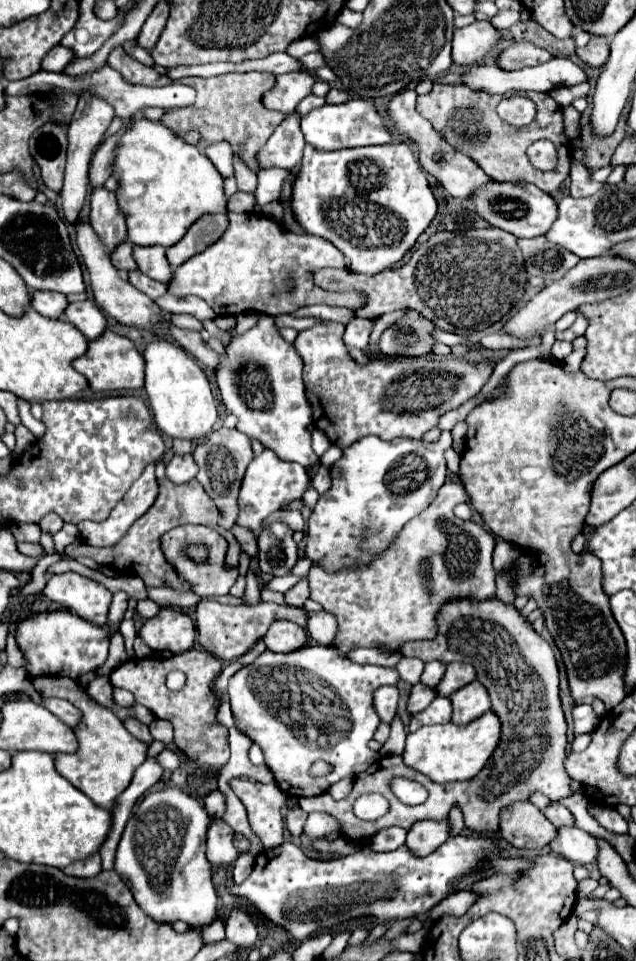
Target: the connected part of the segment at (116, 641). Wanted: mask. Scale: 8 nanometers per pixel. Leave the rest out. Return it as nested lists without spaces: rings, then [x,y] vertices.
[[[115,633],[115,635],[111,637],[109,657],[107,657],[107,661],[105,661],[99,669],[95,669],[95,673],[97,673],[97,675],[109,675],[115,667],[119,667],[119,663],[125,663],[127,659],[129,659],[129,657],[127,657],[125,647],[123,647],[123,637],[121,637],[121,633]]]

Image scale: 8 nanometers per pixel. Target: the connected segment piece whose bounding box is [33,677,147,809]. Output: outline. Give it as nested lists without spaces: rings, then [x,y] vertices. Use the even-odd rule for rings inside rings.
[[[39,677],[33,681],[33,687],[43,697],[67,699],[83,711],[83,721],[75,729],[79,749],[75,753],[57,753],[55,767],[67,781],[71,781],[97,805],[107,809],[115,807],[115,799],[129,787],[135,769],[147,759],[147,743],[135,739],[113,711],[101,707],[97,701],[85,695],[81,685],[69,677]]]

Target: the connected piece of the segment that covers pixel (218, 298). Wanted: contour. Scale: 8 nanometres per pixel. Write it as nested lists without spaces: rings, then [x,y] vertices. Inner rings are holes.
[[[227,213],[229,217],[229,227],[225,235],[207,247],[203,253],[191,257],[187,263],[175,269],[173,281],[167,285],[169,293],[173,295],[197,295],[207,305],[217,313],[217,315],[239,315],[239,313],[249,313],[257,311],[263,315],[283,315],[283,313],[293,313],[299,307],[305,305],[337,305],[337,307],[347,307],[351,311],[357,311],[365,303],[365,295],[359,291],[323,291],[313,283],[313,273],[323,267],[345,267],[345,257],[337,247],[333,247],[327,239],[315,237],[315,235],[297,235],[281,227],[275,219],[269,219],[267,215],[261,213]]]

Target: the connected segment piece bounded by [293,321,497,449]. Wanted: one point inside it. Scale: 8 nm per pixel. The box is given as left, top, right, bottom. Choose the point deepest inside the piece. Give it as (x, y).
(388, 398)

